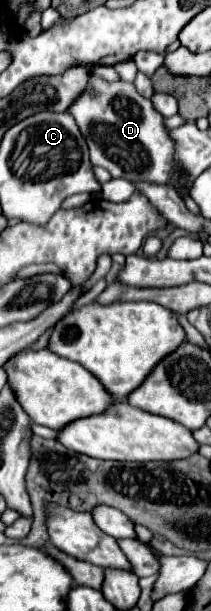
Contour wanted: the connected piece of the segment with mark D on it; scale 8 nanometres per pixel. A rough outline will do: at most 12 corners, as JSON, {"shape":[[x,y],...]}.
{"shape":[[90,72],[68,106],[94,166],[168,182],[164,118],[134,84]]}

